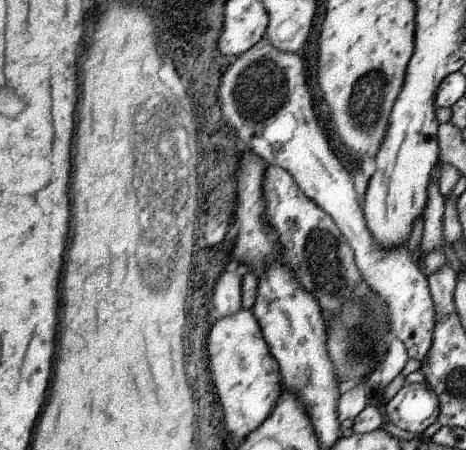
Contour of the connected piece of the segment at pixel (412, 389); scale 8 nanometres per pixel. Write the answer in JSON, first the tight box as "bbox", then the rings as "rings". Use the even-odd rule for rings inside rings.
{"bbox":[385,383,439,433],"rings":[[[407,383],[385,405],[387,421],[403,431],[421,433],[439,419],[439,395],[429,383]]]}

